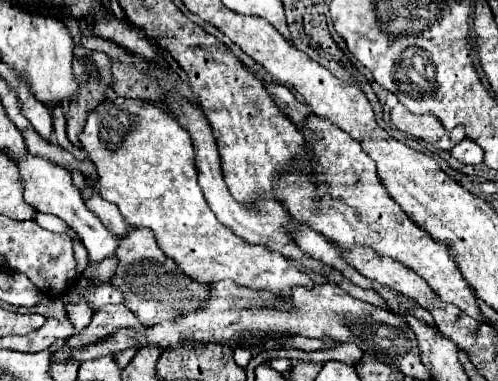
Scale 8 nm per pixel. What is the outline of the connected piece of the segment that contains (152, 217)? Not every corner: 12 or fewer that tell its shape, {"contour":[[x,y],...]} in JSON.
{"contour":[[108,96],[80,142],[100,196],[152,228],[190,280],[276,296],[314,286],[218,222],[192,138]]}

